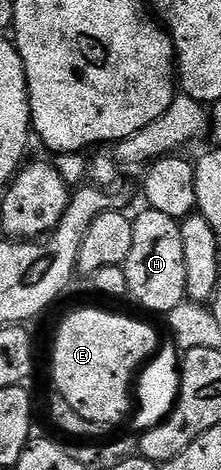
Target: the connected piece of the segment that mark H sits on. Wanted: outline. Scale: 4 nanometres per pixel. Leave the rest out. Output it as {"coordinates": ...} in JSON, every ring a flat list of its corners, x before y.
{"coordinates":[[141,208,140,214,135,214,132,226,134,227,134,244,130,246,130,255,122,267,126,275,128,292,131,300,136,300,144,309,152,313,167,315,174,311,174,307,185,304,188,292,186,291,186,251,182,251,182,231,180,221,170,215,162,215,162,211]]}

